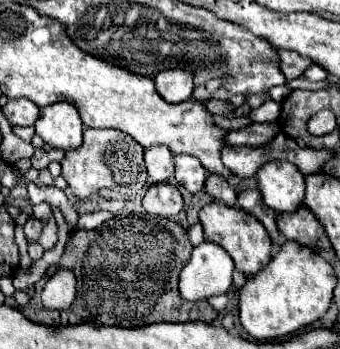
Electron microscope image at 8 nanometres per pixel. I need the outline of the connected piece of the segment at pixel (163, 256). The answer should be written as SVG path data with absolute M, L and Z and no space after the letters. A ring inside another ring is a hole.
M148 213L114 217L92 231L74 229L60 263L48 267L42 281L36 283L36 295L26 307L20 307L20 311L32 323L48 327L90 323L130 329L160 321L212 323L218 313L208 301L186 301L178 291L178 277L182 267L188 263L192 249L188 231L180 223ZM58 267L70 269L78 279L76 301L64 311L46 309L40 301L44 283L58 271ZM138 305L142 309L138 309Z

